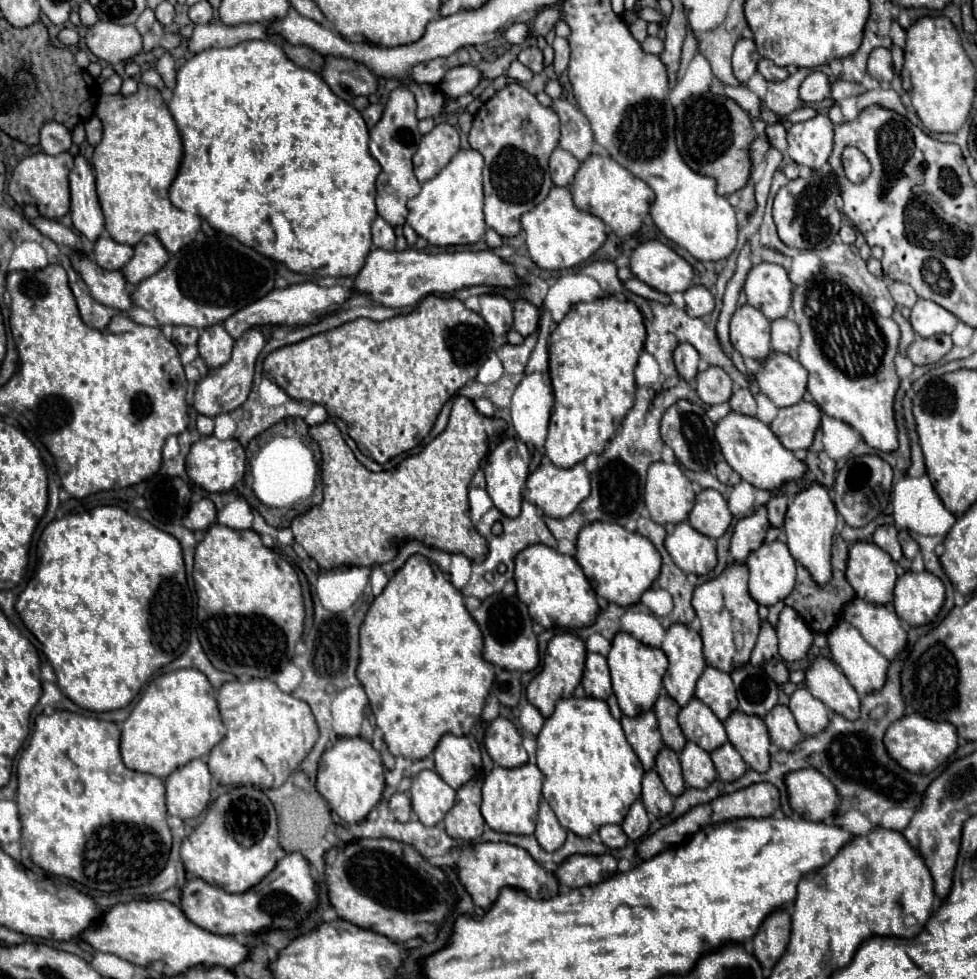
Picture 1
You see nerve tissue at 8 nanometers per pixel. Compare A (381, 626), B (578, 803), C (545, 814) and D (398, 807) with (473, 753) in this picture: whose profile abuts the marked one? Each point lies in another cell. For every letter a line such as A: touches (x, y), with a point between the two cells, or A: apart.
A: touches (449, 733)
B: apart
C: apart
D: apart

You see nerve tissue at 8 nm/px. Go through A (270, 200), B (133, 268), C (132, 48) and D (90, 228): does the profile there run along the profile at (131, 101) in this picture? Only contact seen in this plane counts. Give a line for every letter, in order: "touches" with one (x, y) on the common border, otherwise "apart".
A: touches (178, 166)
B: touches (157, 238)
C: apart
D: touches (97, 196)

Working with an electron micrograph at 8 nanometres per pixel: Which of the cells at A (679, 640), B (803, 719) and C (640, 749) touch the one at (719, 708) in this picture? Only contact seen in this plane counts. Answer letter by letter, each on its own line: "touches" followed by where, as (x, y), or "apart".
A: touches (697, 679)
B: apart
C: apart

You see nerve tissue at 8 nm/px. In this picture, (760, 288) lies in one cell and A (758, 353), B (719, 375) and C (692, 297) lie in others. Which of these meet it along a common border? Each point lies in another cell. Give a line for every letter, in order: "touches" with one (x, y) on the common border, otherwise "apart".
A: touches (759, 310)
B: apart
C: apart

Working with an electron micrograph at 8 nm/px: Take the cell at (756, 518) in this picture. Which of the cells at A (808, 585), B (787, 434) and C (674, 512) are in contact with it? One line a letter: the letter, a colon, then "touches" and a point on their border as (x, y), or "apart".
A: apart
B: apart
C: apart

